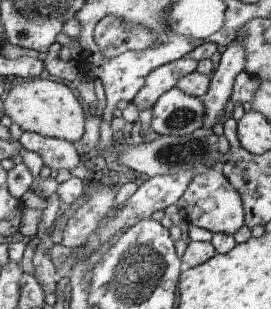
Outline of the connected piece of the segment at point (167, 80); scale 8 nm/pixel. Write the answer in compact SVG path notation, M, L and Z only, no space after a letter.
M188 55L173 62L161 65L151 71L145 79L145 84L131 102L142 109L150 109L159 101L162 94L171 90L185 75L196 71L197 60Z

